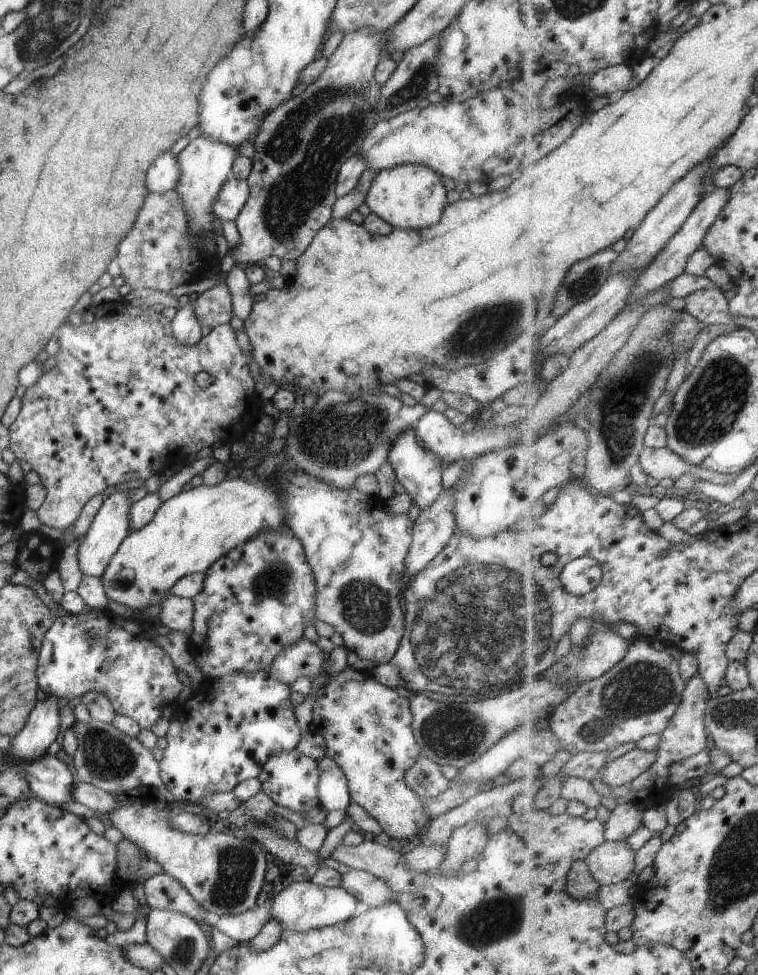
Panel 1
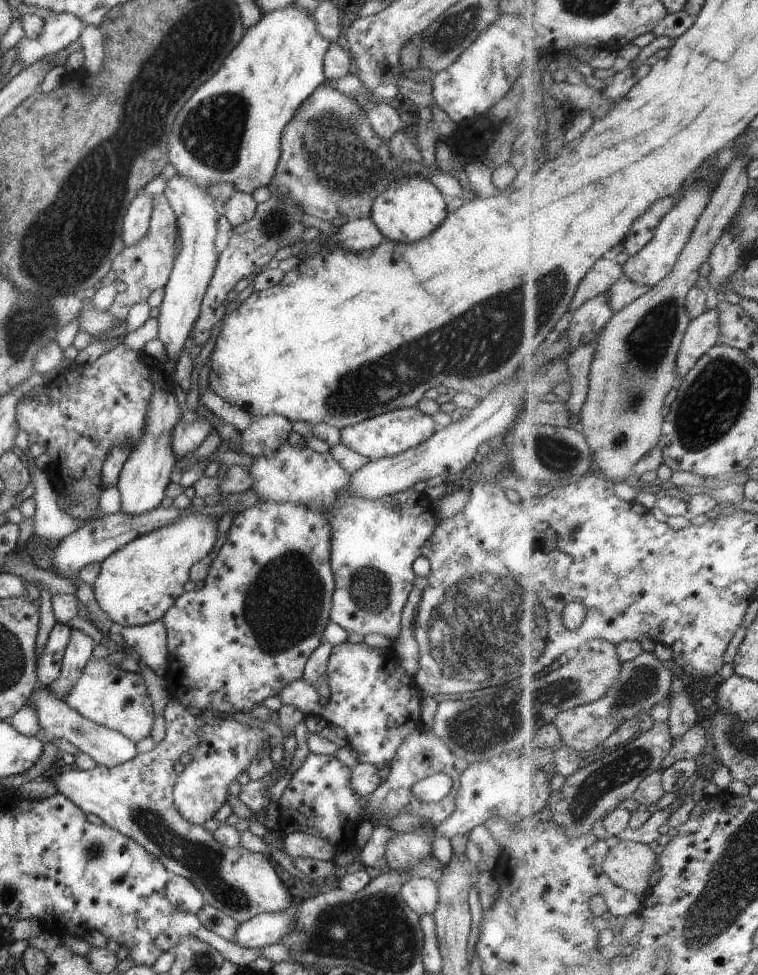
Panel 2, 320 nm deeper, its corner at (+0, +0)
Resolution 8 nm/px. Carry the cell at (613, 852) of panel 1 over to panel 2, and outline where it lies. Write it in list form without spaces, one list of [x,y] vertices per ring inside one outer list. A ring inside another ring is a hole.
[[[620,841],[610,849],[603,868],[615,884],[643,900],[651,891],[651,874],[658,862],[653,845]]]

